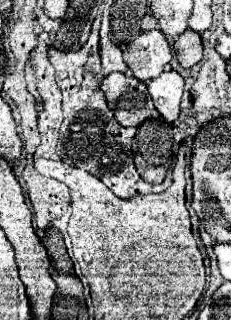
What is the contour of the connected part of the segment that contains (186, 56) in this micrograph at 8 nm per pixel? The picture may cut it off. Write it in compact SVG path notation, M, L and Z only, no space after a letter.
M184 31L180 37L176 37L174 41L174 53L178 63L184 69L194 67L200 59L202 59L202 39L196 31Z

